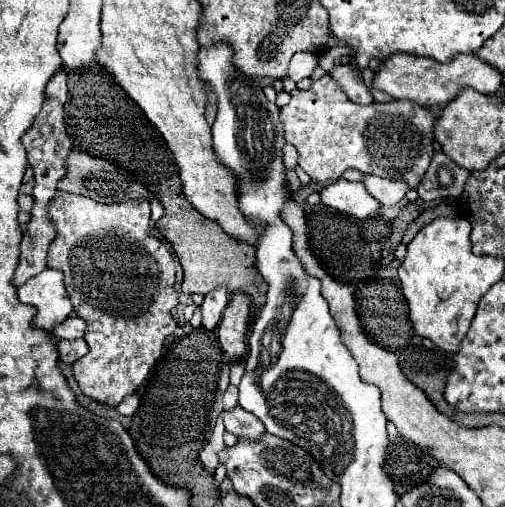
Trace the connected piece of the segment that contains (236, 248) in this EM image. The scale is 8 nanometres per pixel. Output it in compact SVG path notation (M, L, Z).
M180 184L180 194L174 194L170 190L160 194L160 204L164 206L166 214L162 220L156 222L158 232L172 244L182 268L184 268L184 282L182 282L182 292L184 294L206 294L214 288L226 288L226 290L242 290L244 294L250 296L252 300L252 312L260 312L266 300L266 290L268 284L256 272L254 266L254 254L256 250L248 244L238 244L234 238L230 238L216 222L204 218L184 196L182 184Z

